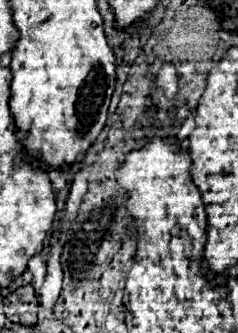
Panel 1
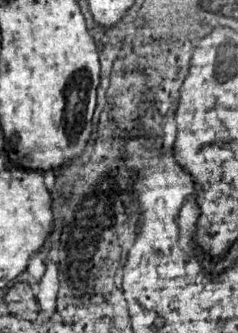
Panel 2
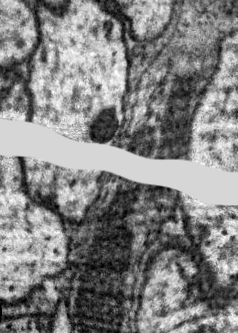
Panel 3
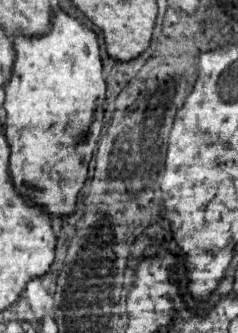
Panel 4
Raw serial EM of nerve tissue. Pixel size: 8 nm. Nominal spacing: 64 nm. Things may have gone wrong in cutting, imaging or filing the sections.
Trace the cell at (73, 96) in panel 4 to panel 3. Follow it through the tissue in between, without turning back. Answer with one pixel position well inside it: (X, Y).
(76, 84)

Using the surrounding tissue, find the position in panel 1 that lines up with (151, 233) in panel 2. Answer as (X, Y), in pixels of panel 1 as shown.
(155, 252)

